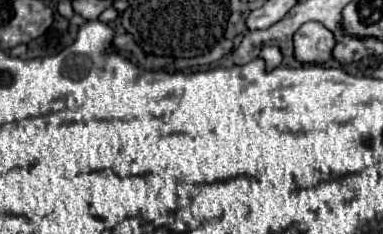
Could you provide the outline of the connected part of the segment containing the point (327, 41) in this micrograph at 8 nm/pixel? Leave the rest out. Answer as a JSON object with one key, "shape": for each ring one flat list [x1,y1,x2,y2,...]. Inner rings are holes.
{"shape":[[317,21,301,25,293,41,295,41,295,59,303,63,325,63,335,47,333,33]]}

